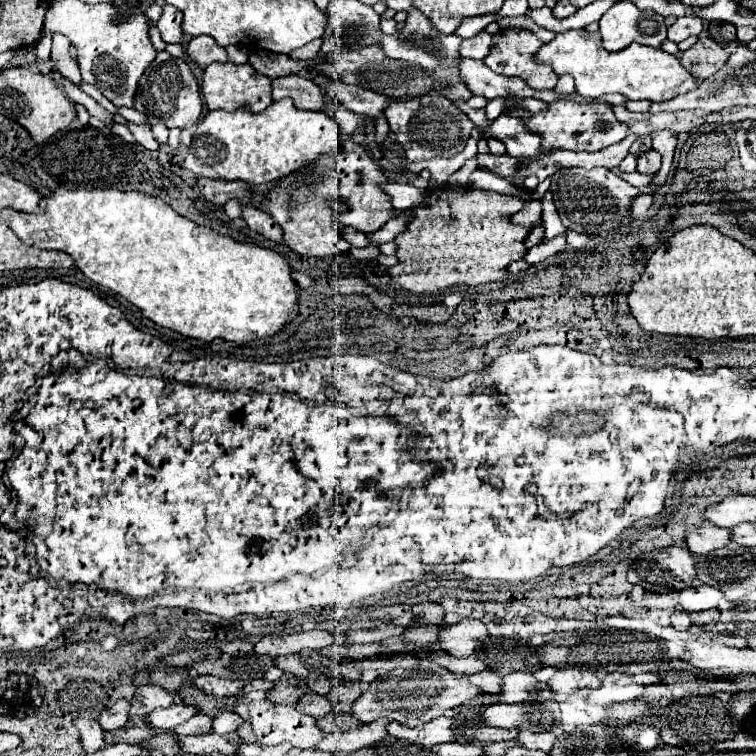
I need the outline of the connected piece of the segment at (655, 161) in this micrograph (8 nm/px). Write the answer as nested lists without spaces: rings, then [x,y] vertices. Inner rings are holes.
[[[646,151],[644,155],[640,155],[638,157],[638,171],[640,173],[648,173],[648,175],[654,175],[654,173],[658,173],[658,169],[660,169],[660,155],[658,155],[658,151]]]

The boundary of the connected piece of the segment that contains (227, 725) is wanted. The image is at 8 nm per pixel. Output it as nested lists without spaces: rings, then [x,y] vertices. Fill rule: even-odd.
[[[226,711],[226,713],[220,713],[214,717],[214,725],[212,725],[212,733],[234,733],[238,727],[242,725],[242,719],[240,715],[232,713],[232,711]]]

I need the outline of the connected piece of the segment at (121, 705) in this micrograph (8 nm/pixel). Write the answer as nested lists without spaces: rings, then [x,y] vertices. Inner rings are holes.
[[[118,699],[112,707],[104,709],[102,715],[98,717],[98,723],[104,731],[112,731],[112,729],[120,729],[126,725],[126,721],[130,719],[130,703],[126,699]]]

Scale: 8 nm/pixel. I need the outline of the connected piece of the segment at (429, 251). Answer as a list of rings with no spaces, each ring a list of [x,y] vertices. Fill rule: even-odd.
[[[444,185],[440,189],[428,189],[422,203],[408,209],[404,213],[408,221],[408,229],[400,233],[394,243],[398,245],[396,257],[398,265],[390,267],[390,277],[394,281],[412,293],[438,293],[444,289],[456,289],[456,287],[476,287],[484,283],[498,283],[508,277],[508,265],[514,261],[524,259],[526,245],[524,239],[528,237],[528,231],[524,227],[512,225],[510,215],[516,215],[522,209],[524,199],[518,195],[502,195],[494,191],[480,191],[454,185]]]

